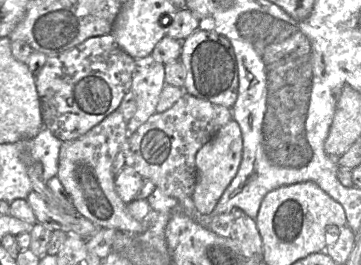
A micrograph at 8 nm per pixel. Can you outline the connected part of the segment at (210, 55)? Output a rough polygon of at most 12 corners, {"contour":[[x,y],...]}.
{"contour":[[209,22],[182,41],[184,92],[232,109],[239,74]]}

